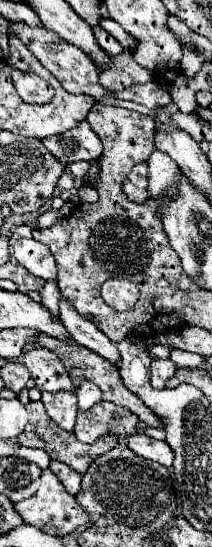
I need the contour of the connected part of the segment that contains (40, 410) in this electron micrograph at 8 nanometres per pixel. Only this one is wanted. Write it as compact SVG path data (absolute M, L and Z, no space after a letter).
M30 402L26 408L28 408L28 414L30 414L30 420L28 420L24 432L18 436L18 442L20 442L22 446L40 448L40 450L48 452L48 456L50 456L52 460L64 462L64 464L72 466L76 472L80 472L80 474L84 474L84 472L88 470L88 466L94 462L94 458L98 458L100 454L106 454L106 452L110 452L112 448L118 446L118 438L114 438L114 436L100 438L100 440L94 442L94 444L84 444L84 442L76 440L74 432L66 432L66 430L62 430L60 426L54 426L54 422L50 422L50 416L46 414L42 402Z

